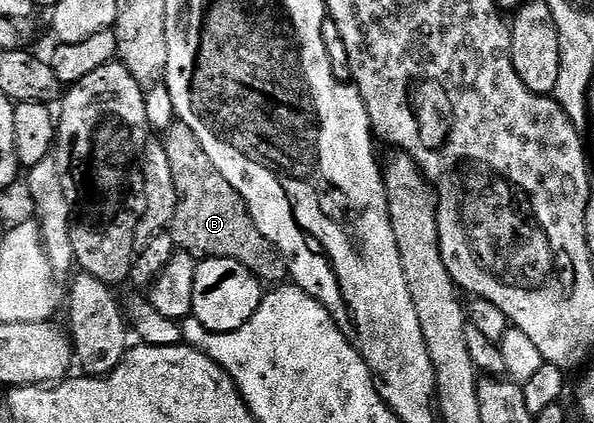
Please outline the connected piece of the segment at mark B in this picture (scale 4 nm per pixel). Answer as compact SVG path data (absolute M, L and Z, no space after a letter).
M175 120L173 126L165 132L164 145L178 193L177 207L168 228L175 248L199 261L237 261L267 284L281 284L288 275L286 262L268 239L256 229L246 203L212 165L212 161L208 160L208 155L204 153L192 129L184 125L182 120Z

